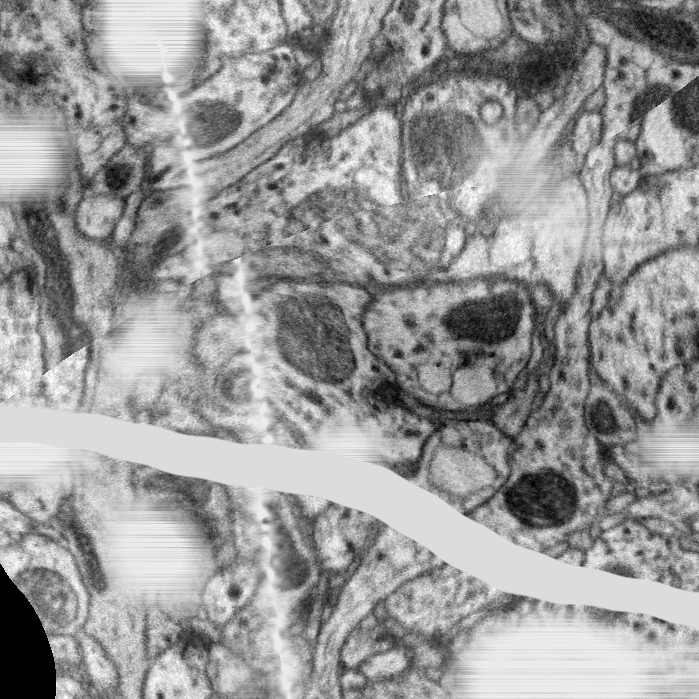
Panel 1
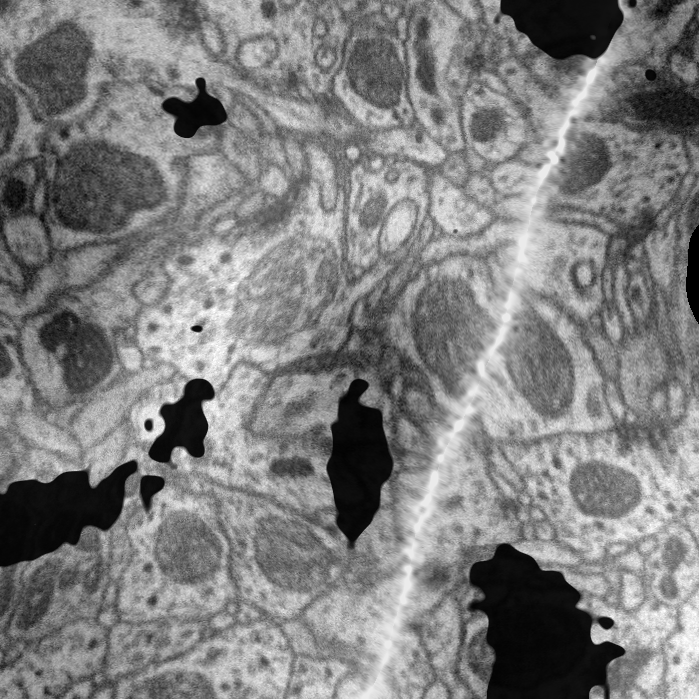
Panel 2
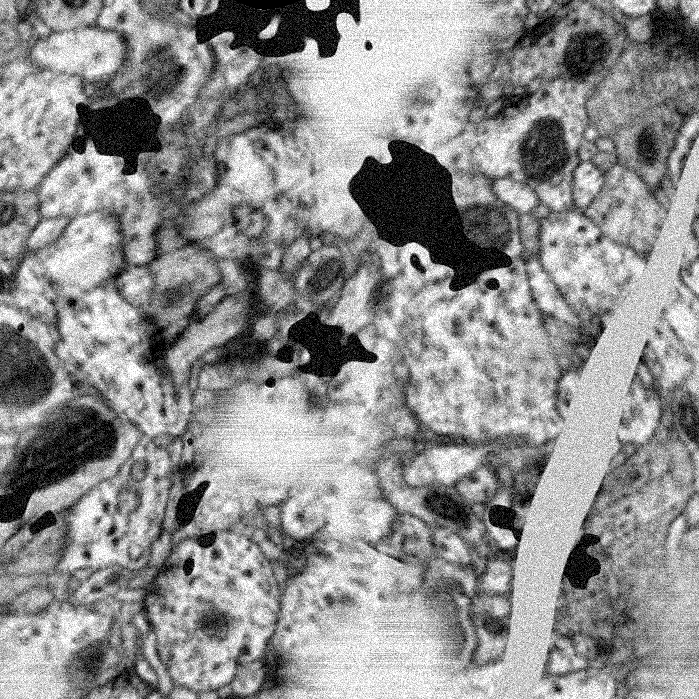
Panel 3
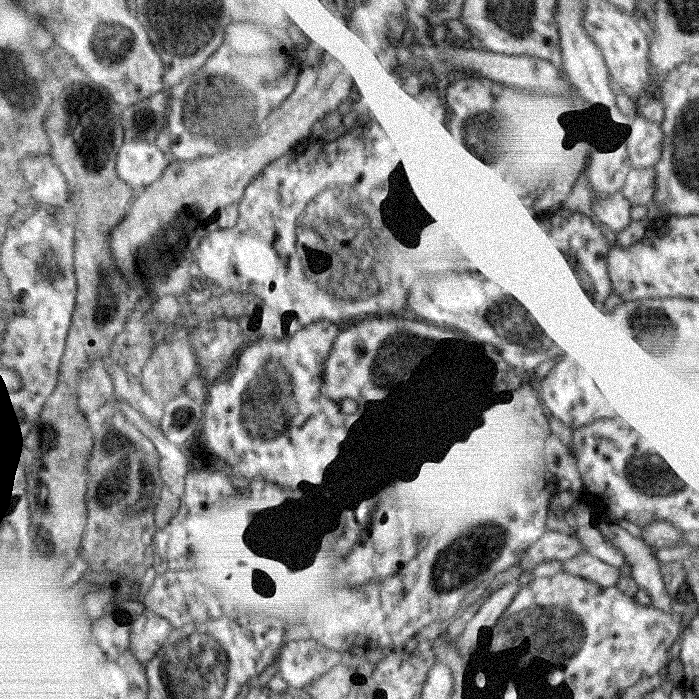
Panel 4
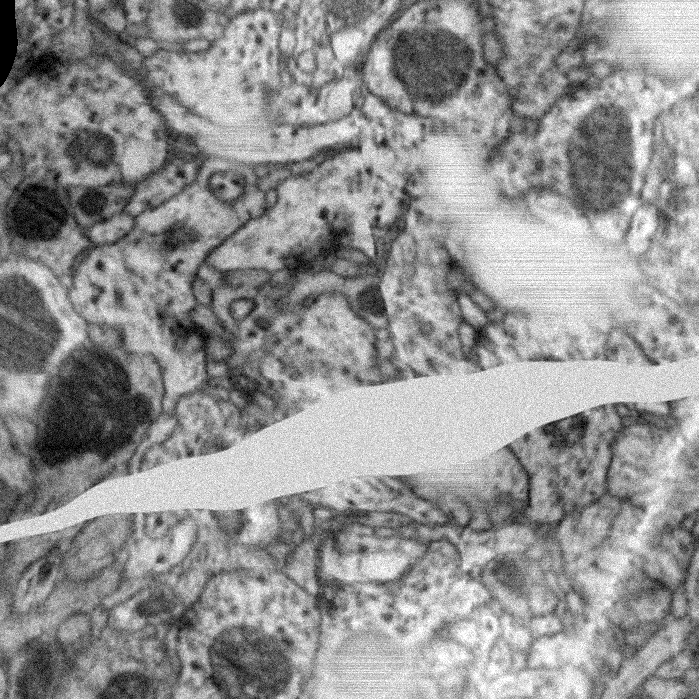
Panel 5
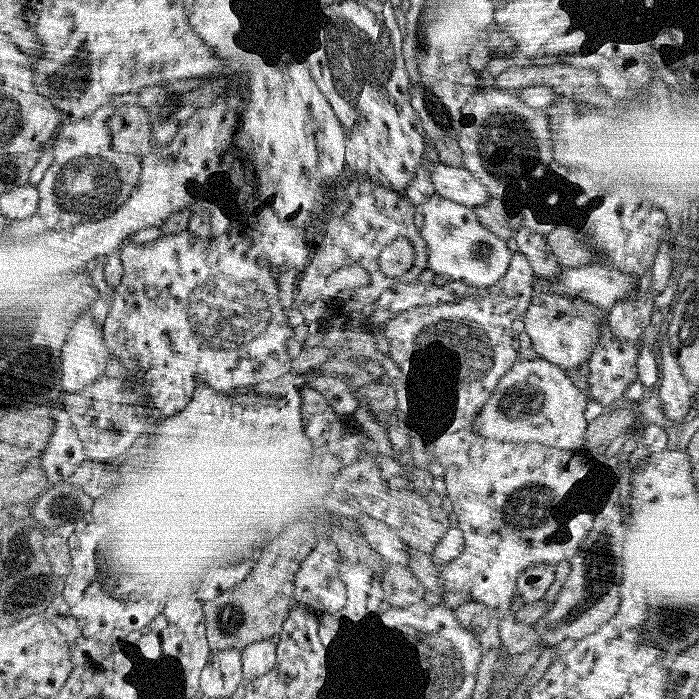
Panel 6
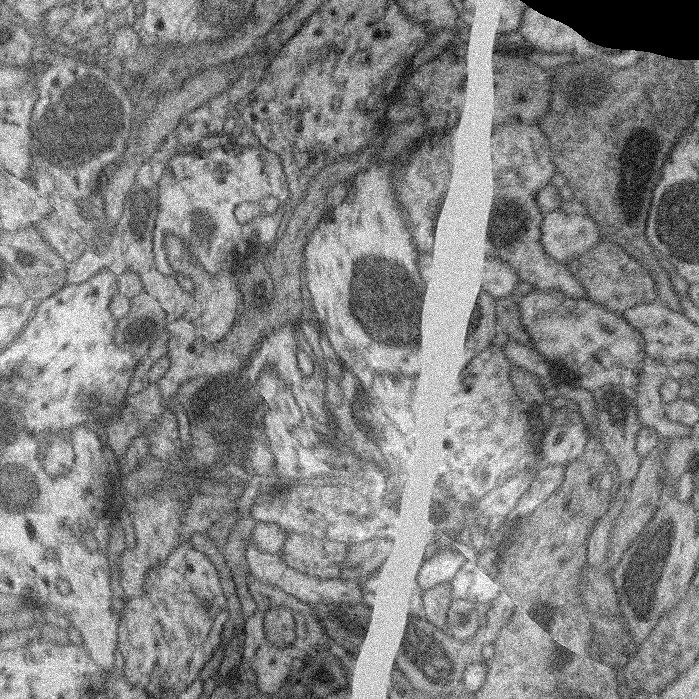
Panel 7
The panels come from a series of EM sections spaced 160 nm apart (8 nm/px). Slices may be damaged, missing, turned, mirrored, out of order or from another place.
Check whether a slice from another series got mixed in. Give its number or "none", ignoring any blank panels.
none

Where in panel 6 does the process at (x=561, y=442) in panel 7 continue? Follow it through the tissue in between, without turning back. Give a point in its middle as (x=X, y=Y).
(x=536, y=404)

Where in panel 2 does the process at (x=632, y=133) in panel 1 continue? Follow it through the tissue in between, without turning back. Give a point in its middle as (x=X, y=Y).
(x=512, y=176)

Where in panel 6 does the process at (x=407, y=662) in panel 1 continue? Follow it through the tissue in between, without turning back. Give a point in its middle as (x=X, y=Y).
(x=258, y=660)

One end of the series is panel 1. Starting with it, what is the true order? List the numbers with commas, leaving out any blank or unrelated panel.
1, 4, 2, 6, 5, 3, 7

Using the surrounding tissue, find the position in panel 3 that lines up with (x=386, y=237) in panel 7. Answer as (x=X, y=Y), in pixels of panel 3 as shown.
(x=481, y=182)

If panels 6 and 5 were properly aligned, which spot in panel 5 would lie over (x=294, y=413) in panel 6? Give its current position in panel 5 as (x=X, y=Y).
(x=433, y=563)

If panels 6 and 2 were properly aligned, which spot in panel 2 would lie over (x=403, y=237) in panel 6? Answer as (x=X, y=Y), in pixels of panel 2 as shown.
(x=400, y=204)

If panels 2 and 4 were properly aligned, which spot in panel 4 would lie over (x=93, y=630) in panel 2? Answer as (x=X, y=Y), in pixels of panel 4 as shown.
(x=141, y=570)

